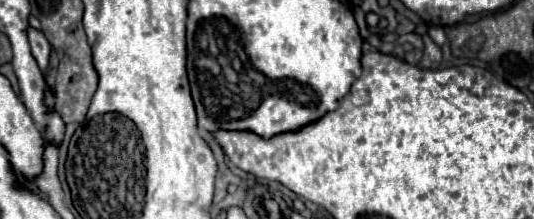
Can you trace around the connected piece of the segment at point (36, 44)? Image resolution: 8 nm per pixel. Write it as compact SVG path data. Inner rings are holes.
M29 29L29 43L31 43L31 53L37 59L37 65L43 73L49 69L49 59L51 59L51 45L47 43L45 35L41 31Z

